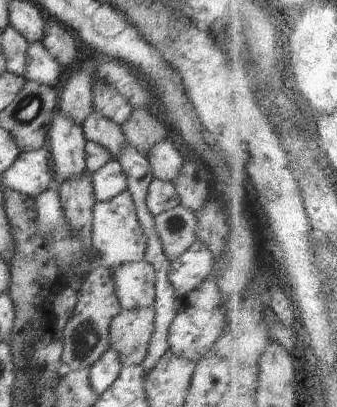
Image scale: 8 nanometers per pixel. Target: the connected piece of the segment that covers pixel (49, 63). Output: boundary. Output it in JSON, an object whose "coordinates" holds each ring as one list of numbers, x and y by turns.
{"coordinates":[[42,42,28,43,26,81,34,81,52,88,60,81,61,69]]}

